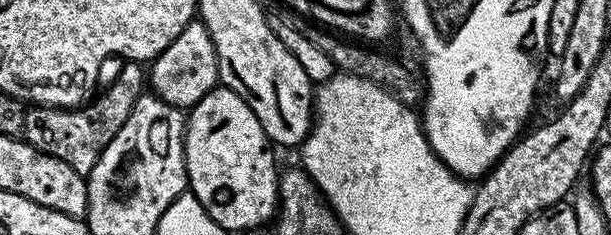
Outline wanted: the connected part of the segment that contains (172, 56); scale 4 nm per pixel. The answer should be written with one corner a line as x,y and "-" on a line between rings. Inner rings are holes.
201,19
190,21
181,35
148,65
148,85
154,96
183,111
193,109
218,84
216,47

